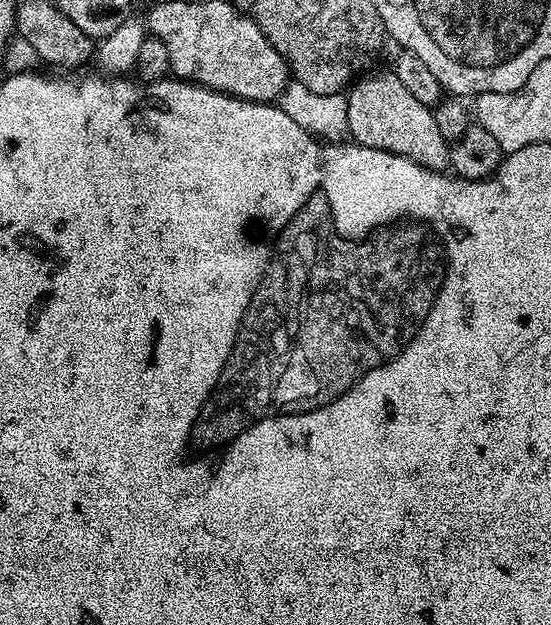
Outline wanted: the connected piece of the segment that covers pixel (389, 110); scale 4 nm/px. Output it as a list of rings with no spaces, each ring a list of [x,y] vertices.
[[[394,71],[373,72],[360,76],[346,94],[350,140],[370,149],[399,155],[426,169],[446,170],[449,165],[449,143],[441,137],[432,106],[409,95],[409,90],[401,84],[401,79],[397,79]]]

